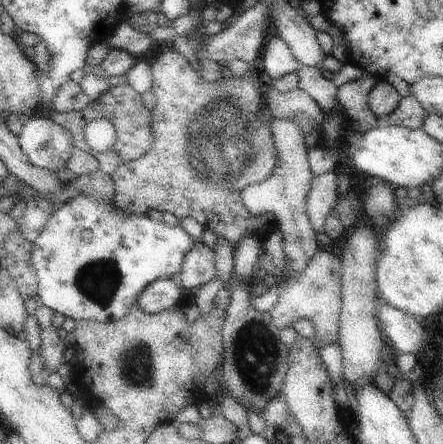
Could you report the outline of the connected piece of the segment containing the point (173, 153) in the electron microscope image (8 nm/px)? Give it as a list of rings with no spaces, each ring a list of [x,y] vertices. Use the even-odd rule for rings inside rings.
[[[169,48],[167,52],[161,52],[153,58],[151,61],[151,68],[154,72],[154,90],[153,93],[157,98],[157,106],[155,106],[152,113],[154,132],[156,134],[156,145],[151,153],[143,154],[138,159],[131,162],[119,165],[116,170],[111,174],[111,178],[114,182],[114,204],[121,210],[132,215],[146,215],[151,210],[158,210],[162,213],[169,213],[184,219],[187,217],[196,218],[205,228],[211,229],[217,236],[224,236],[232,242],[234,248],[242,241],[243,237],[248,234],[257,233],[260,236],[267,237],[273,231],[277,230],[277,220],[274,214],[266,213],[265,216],[257,216],[254,218],[249,215],[246,202],[243,202],[243,190],[256,183],[262,183],[266,181],[274,172],[275,167],[278,165],[279,151],[278,146],[275,144],[275,138],[271,127],[262,119],[262,104],[264,103],[264,97],[266,96],[266,90],[259,84],[259,78],[256,74],[260,70],[255,64],[251,65],[252,68],[247,75],[243,77],[234,76],[232,80],[208,80],[204,79],[201,74],[197,73],[197,70],[189,64],[187,58],[181,55],[179,52],[172,48]]]

